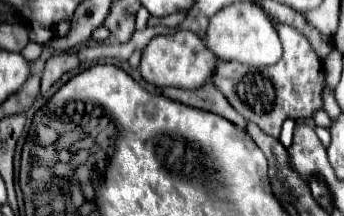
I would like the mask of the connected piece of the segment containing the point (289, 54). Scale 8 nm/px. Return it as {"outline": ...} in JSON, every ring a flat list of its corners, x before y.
{"outline":[[291,25,277,27,283,57,271,67,249,67,237,61,217,61,213,71,213,85,229,99,237,113,253,121,261,131,279,139,285,119,311,119,315,111,323,109,325,71,323,63,313,51,311,43]]}

